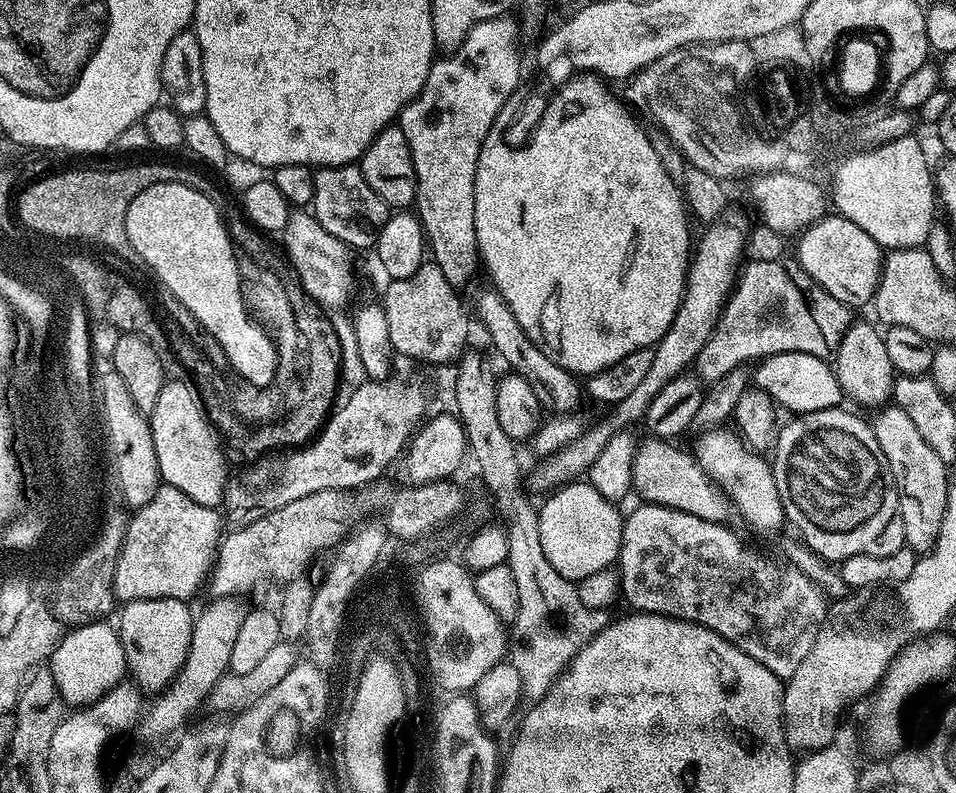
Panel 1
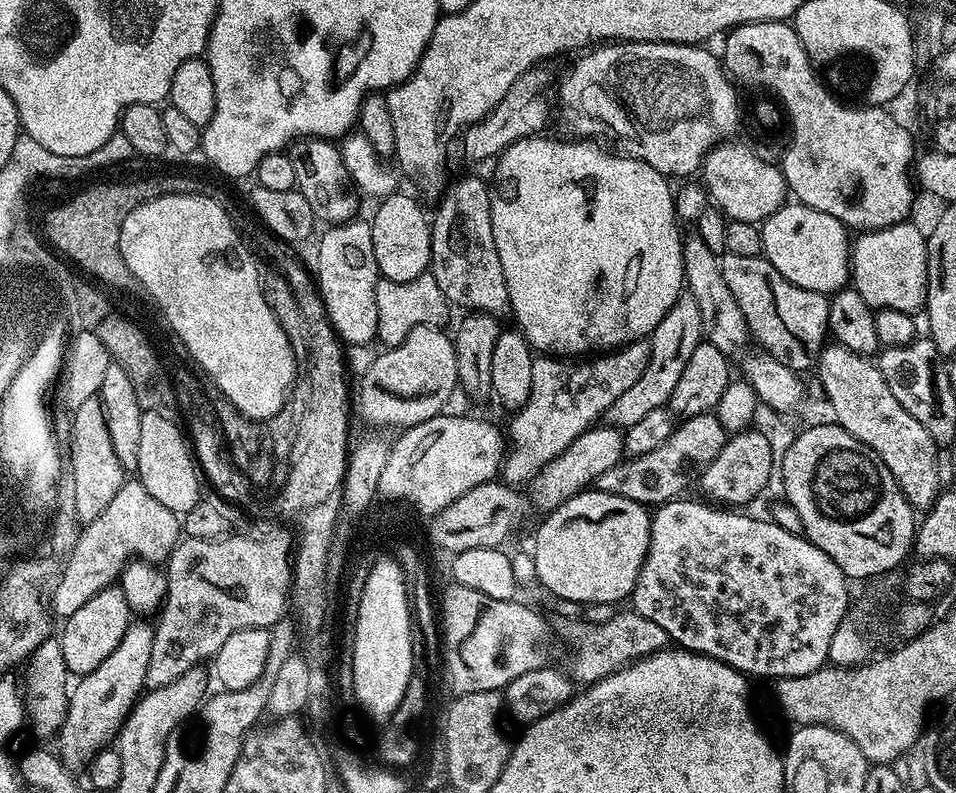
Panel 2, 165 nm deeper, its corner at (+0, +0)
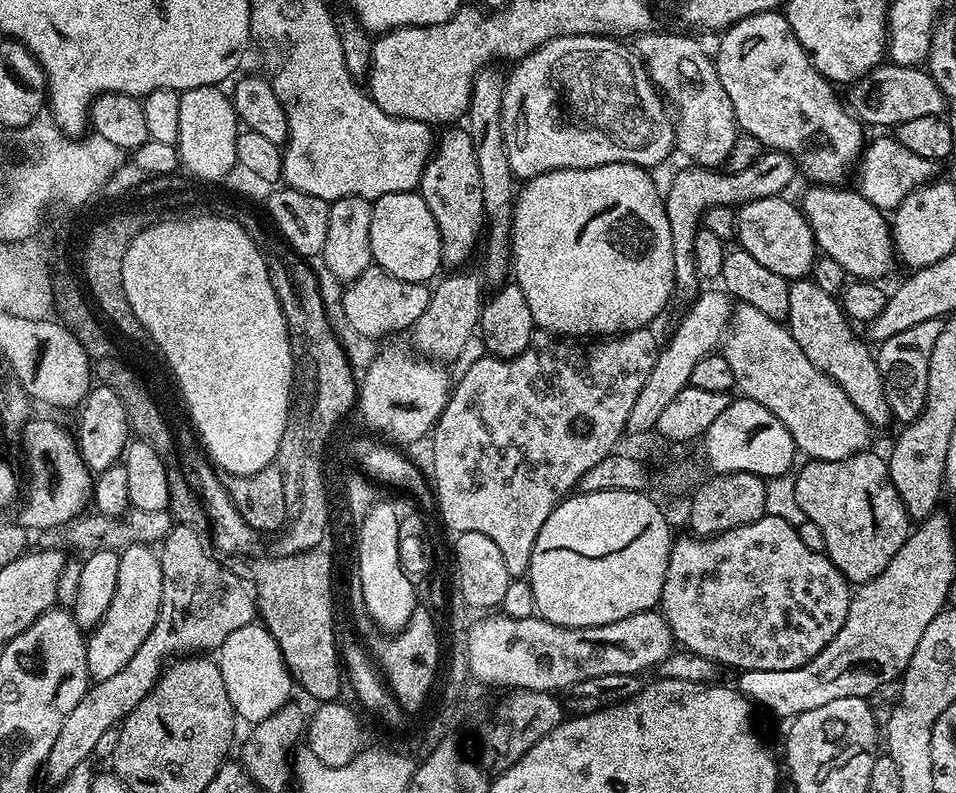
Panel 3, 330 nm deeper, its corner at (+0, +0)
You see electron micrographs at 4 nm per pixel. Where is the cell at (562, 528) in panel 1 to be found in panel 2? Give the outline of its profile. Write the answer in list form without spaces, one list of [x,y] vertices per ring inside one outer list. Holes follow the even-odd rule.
[[[585,490],[562,502],[562,506],[547,513],[541,520],[544,521],[536,532],[536,548],[532,552],[536,563],[536,580],[544,583],[545,590],[553,592],[557,601],[573,600],[591,606],[616,604],[631,597],[650,546],[652,517],[645,505],[630,498]]]

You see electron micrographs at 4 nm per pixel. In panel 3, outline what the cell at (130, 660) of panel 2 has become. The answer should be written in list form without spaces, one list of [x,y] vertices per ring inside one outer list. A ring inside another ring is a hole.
[[[134,544],[120,552],[118,562],[118,586],[114,598],[110,601],[110,610],[91,629],[87,637],[86,666],[93,681],[114,678],[122,666],[138,654],[138,646],[150,638],[154,622],[158,622],[158,610],[162,606],[162,570],[165,565],[156,557],[155,547],[146,544]]]

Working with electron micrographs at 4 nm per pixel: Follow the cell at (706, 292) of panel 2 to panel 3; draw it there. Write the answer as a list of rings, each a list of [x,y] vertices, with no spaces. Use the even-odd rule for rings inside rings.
[[[737,303],[729,320],[730,335],[724,340],[722,354],[734,373],[734,382],[741,397],[747,398],[753,404],[766,406],[768,416],[776,418],[785,428],[789,439],[792,439],[797,449],[809,459],[822,461],[840,461],[863,451],[869,444],[872,425],[862,415],[860,407],[853,402],[838,386],[838,382],[830,379],[825,372],[818,370],[810,358],[794,342],[791,331],[781,321],[771,320],[758,306]]]

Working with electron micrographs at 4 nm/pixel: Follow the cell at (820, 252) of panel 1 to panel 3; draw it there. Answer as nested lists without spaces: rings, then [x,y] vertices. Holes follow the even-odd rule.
[[[778,195],[740,205],[736,213],[736,240],[739,247],[762,262],[766,270],[774,270],[774,274],[791,282],[803,280],[811,273],[818,249],[808,219],[793,201],[791,204],[784,199],[788,198]]]

